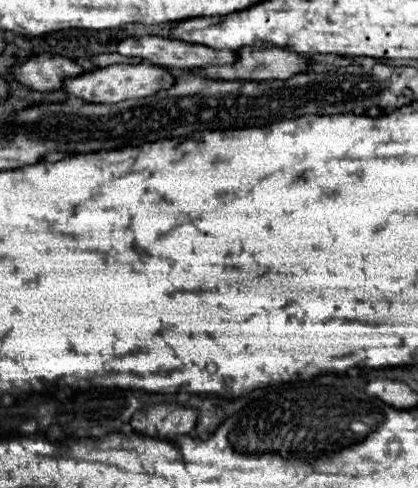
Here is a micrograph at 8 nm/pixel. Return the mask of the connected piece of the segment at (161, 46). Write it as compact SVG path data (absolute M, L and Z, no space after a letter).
M146 35L144 43L140 43L140 39L126 39L118 43L118 53L128 57L142 57L148 63L182 71L192 71L208 65L228 65L238 61L238 53L234 51L210 49L206 45L194 45L156 35Z

